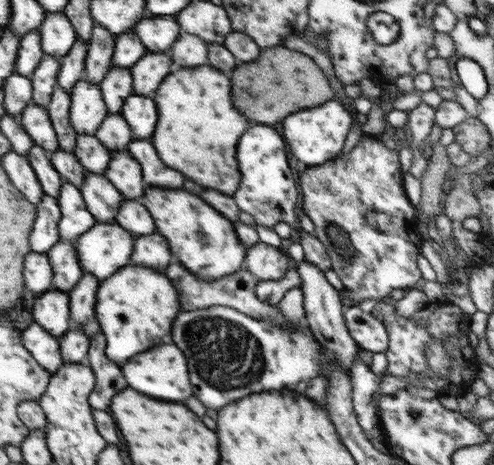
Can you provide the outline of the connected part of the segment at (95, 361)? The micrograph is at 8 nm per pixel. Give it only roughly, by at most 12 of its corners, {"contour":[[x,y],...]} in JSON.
{"contour":[[104,332],[91,338],[88,365],[95,370],[93,409],[110,411],[128,387],[122,369],[106,357]]}

